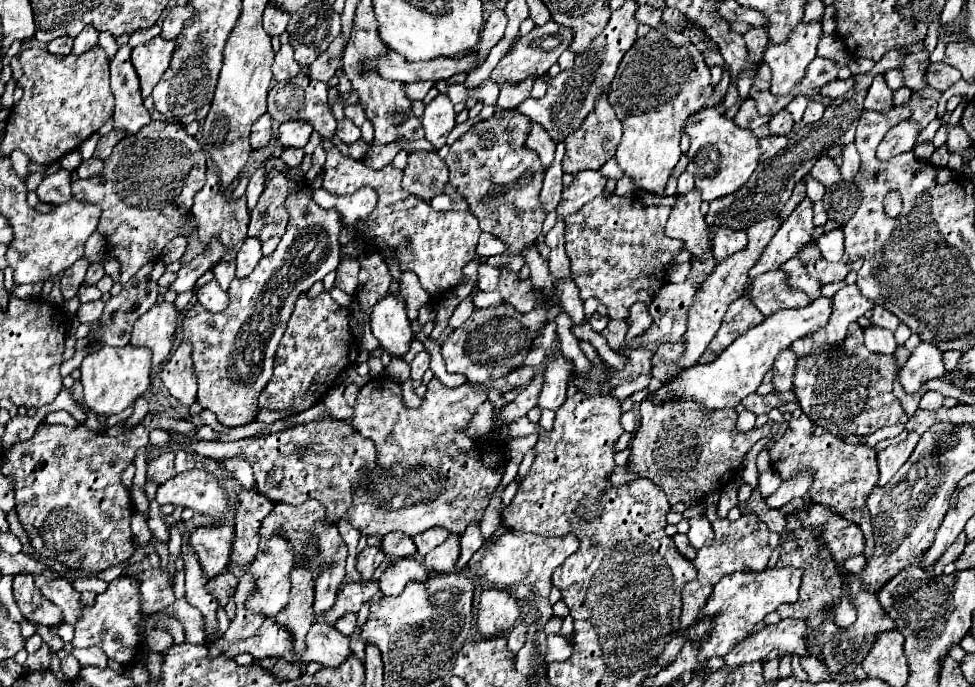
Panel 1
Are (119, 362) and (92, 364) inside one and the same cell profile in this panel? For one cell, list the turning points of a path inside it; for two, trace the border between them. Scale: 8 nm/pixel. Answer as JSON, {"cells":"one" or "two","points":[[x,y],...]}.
{"cells":"one","points":[[105,368]]}

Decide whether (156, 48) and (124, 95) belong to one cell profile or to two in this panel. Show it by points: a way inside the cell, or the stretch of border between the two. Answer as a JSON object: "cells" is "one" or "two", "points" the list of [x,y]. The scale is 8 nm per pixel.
{"cells":"two","points":[[132,48],[131,63],[135,68],[138,78],[140,79],[141,97],[144,99]]}

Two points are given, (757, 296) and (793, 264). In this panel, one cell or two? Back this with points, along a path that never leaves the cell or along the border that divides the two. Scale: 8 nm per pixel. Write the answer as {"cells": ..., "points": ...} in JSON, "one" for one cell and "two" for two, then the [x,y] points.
{"cells":"two","points":[[778,270],[782,274],[784,274],[783,283],[788,287],[788,290],[803,292],[804,294],[807,294],[812,300]]}

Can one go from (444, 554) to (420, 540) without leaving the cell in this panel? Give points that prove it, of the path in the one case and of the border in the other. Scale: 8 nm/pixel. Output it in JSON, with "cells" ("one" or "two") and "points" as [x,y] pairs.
{"cells":"two","points":[[420,560],[422,558],[425,558],[432,550],[435,550],[435,547],[442,545],[449,538],[450,534]]}

